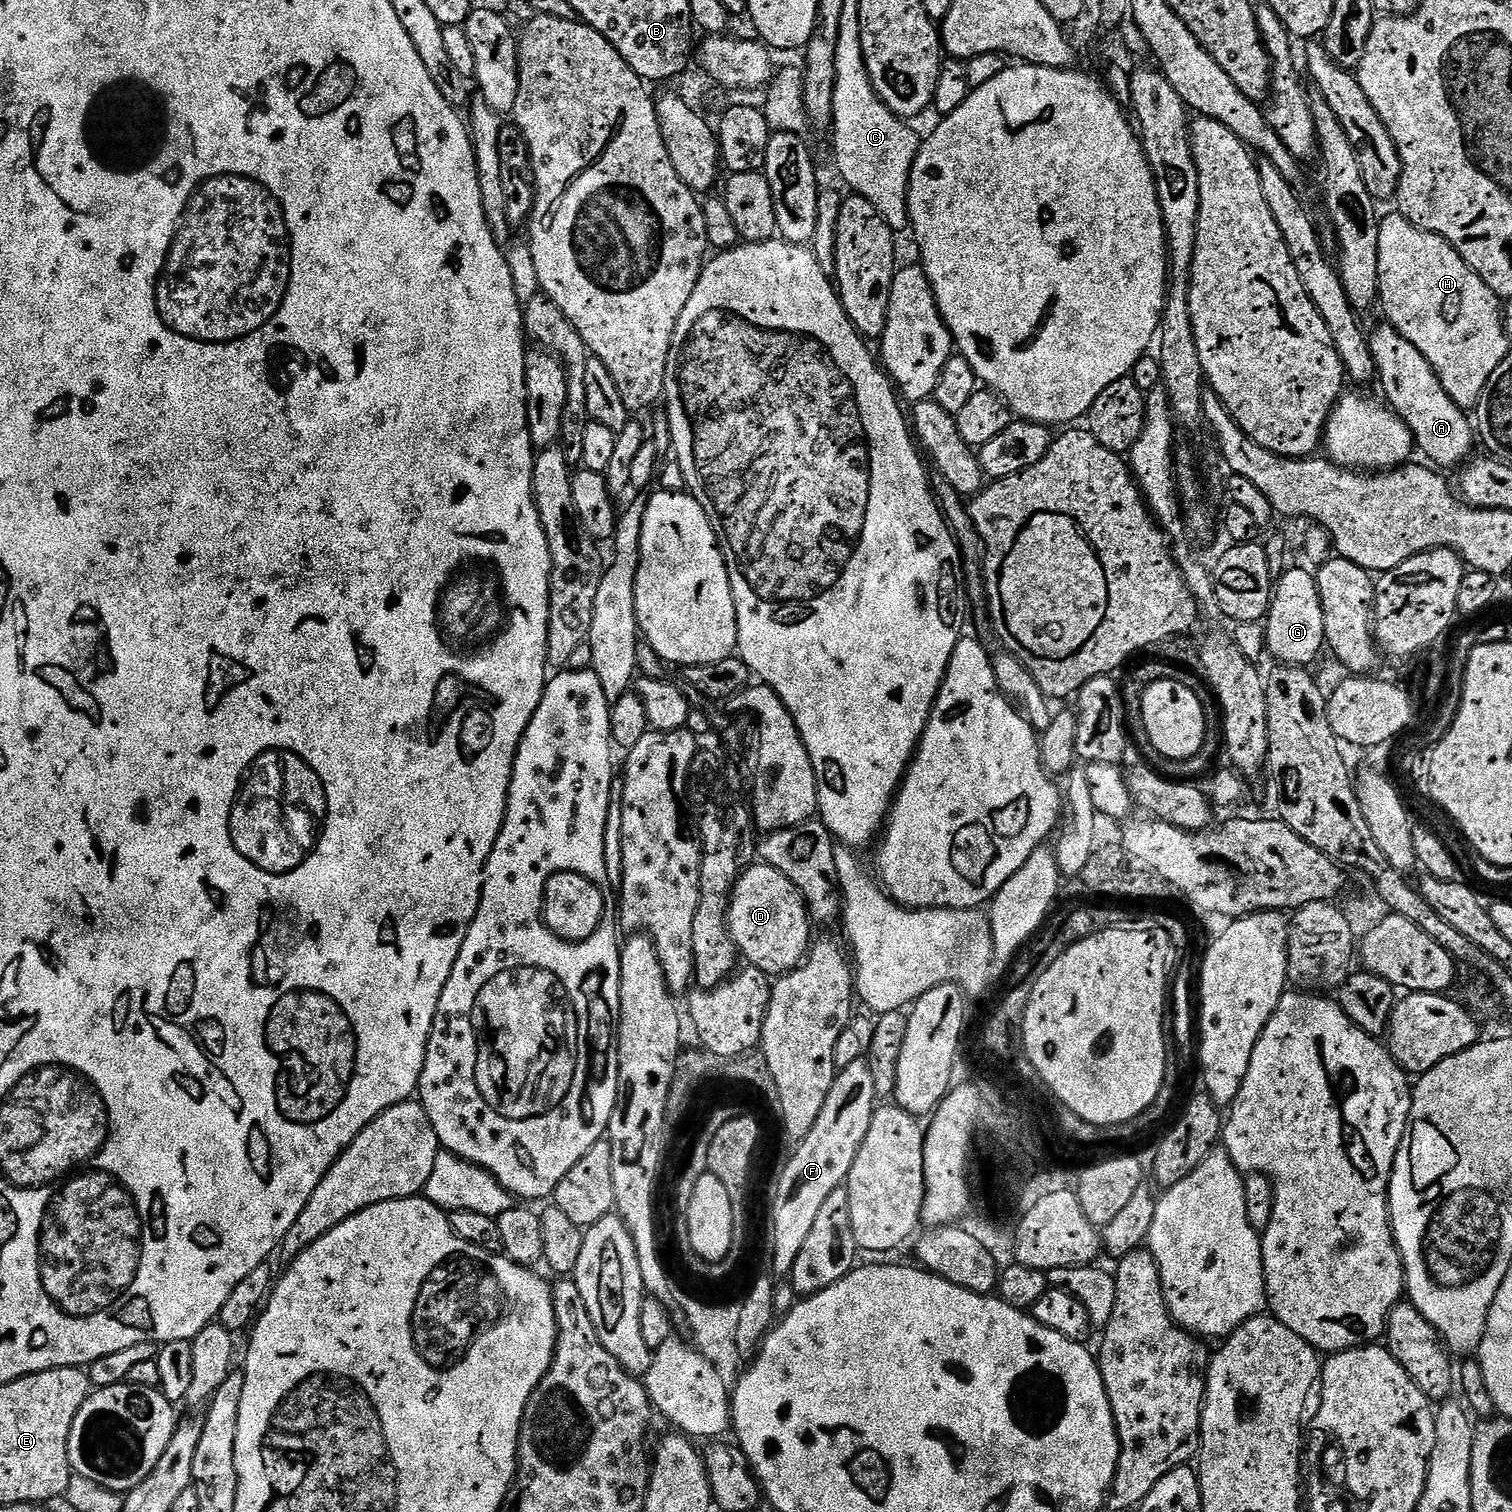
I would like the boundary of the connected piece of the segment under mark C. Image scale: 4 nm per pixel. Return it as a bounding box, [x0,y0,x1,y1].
[830,42,922,234]

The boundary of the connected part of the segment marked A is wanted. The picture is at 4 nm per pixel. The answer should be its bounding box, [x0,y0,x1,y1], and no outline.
[1368,322,1476,469]

